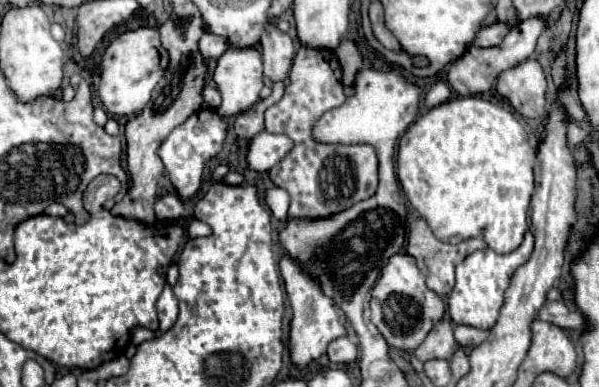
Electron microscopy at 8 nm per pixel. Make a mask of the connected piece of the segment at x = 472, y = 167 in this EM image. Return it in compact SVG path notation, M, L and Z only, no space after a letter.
M470 96L450 98L422 114L400 138L398 180L414 210L428 222L432 234L448 244L482 238L494 252L508 254L522 244L528 230L528 206L534 192L536 152L528 144L526 130L502 104Z

